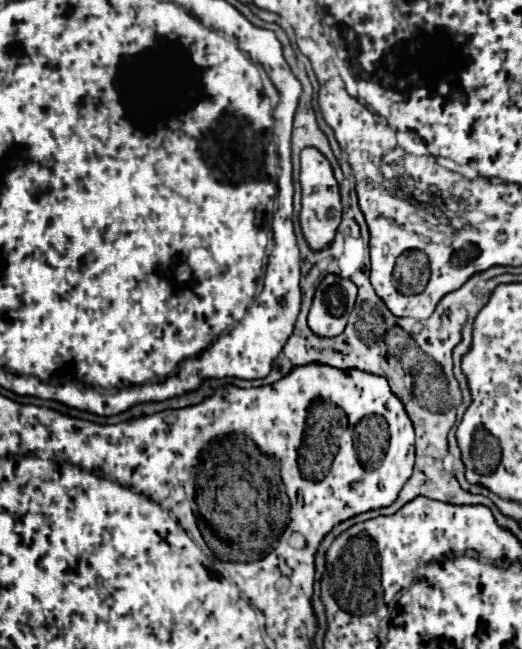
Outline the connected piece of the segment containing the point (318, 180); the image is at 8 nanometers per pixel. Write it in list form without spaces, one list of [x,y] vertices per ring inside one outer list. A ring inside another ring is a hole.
[[[303,148],[299,182],[301,182],[301,194],[303,194],[303,200],[301,200],[303,208],[299,214],[301,230],[303,230],[309,246],[313,250],[321,250],[321,248],[329,246],[331,240],[335,238],[335,232],[337,232],[337,226],[342,217],[342,203],[339,184],[333,176],[333,168],[331,168],[329,160],[317,148]]]

